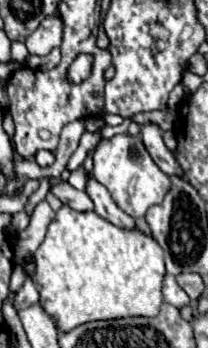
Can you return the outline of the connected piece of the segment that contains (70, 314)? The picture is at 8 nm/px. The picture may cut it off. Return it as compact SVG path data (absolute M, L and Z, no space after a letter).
M62 206L48 226L46 238L34 252L32 280L38 284L40 306L56 322L60 332L70 332L76 326L96 320L116 320L132 316L156 316L162 306L162 278L164 278L162 248L140 230L124 232L96 212L74 212Z

